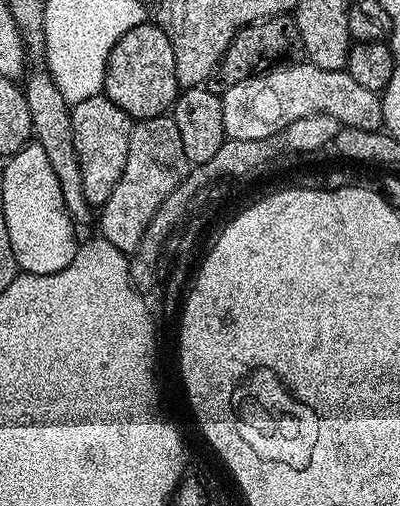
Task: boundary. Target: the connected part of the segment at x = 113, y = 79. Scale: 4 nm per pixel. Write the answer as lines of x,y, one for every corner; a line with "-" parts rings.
158,25
137,26
119,40
106,66
104,93
112,100
112,104
116,104
134,120
157,118
173,107
180,93
176,80
176,56
172,56
172,44
168,44
168,36
164,36

